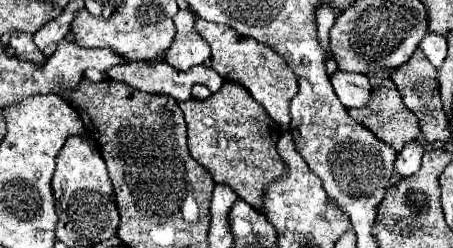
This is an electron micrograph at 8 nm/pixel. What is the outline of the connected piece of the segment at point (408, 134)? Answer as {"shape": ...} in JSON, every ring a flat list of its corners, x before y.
{"shape":[[384,79,376,89,372,89,372,97,368,99,368,105,364,109,348,109,348,113,352,119,356,119,364,127,372,129,372,133,378,139,382,139,384,143,388,143,396,151,400,151,408,141,414,141,420,135,416,115,406,109,406,105,400,99,398,89,394,87,394,83,390,79]]}

